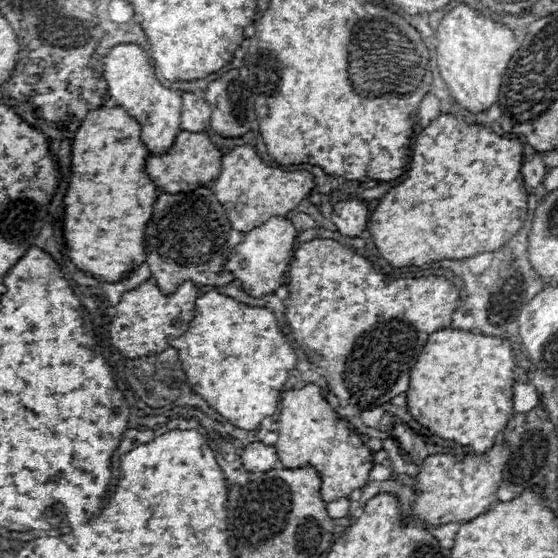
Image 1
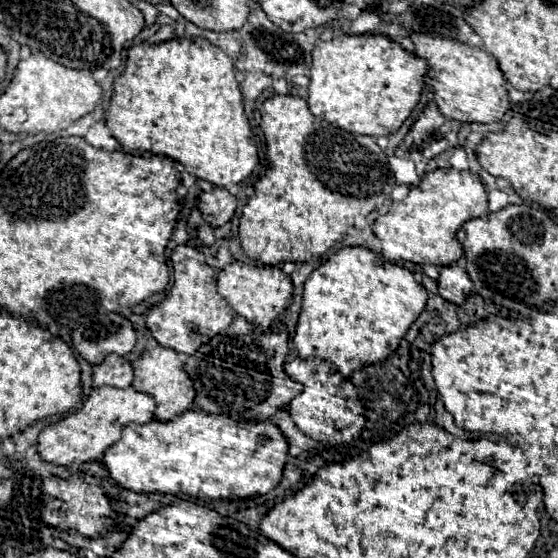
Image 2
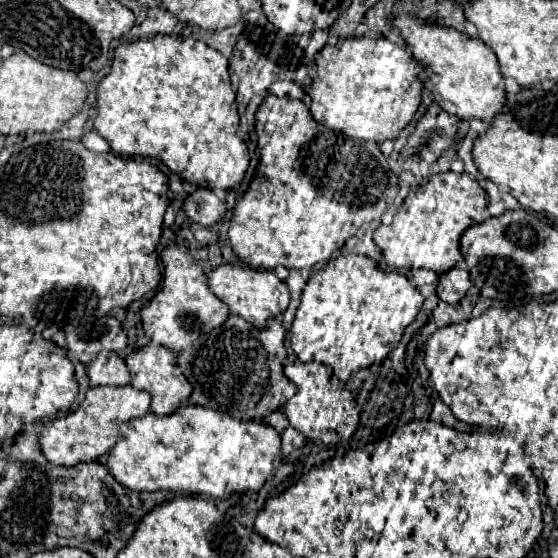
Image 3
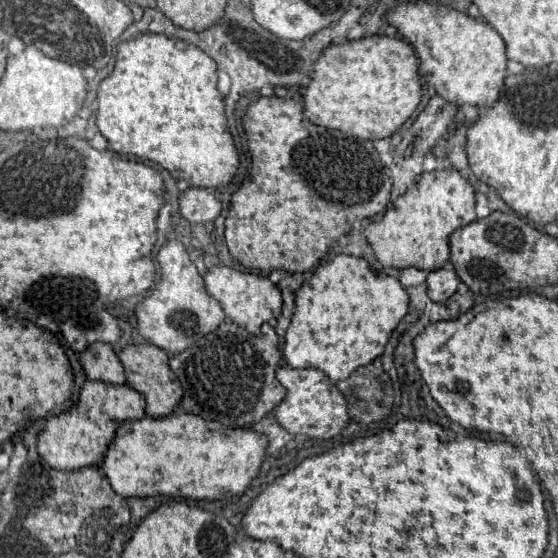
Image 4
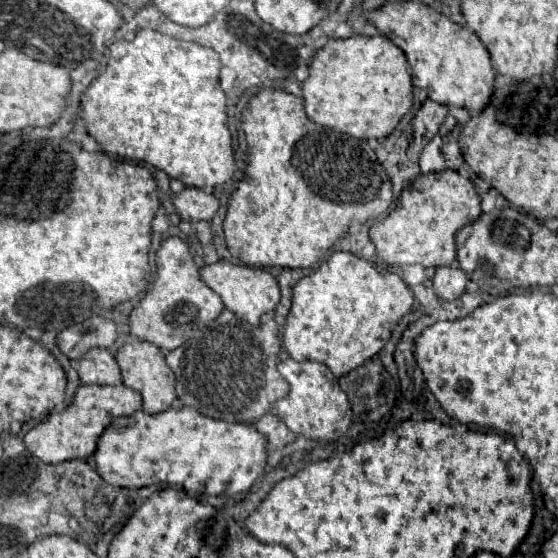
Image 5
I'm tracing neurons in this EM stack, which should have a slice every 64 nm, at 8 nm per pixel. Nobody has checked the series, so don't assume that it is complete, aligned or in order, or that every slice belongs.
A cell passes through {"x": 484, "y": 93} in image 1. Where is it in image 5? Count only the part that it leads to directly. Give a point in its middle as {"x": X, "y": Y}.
{"x": 18, "y": 93}

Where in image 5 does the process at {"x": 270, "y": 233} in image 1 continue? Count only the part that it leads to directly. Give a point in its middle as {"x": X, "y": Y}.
{"x": 250, "y": 292}

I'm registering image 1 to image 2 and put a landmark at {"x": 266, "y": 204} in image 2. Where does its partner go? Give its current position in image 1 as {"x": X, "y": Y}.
{"x": 348, "y": 265}

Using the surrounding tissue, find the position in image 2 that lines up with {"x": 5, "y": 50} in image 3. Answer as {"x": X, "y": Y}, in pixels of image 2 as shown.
{"x": 17, "y": 49}

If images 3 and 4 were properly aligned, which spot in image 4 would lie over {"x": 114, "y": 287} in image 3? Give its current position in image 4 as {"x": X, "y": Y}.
{"x": 114, "y": 282}

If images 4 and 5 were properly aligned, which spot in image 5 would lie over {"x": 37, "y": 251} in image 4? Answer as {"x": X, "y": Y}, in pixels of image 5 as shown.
{"x": 35, "y": 258}

